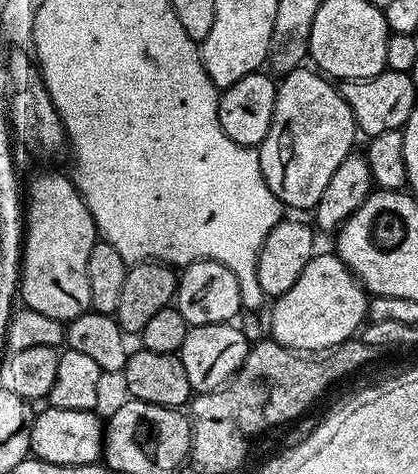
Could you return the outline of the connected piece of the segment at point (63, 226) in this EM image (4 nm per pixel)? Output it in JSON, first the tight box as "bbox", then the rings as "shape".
{"bbox":[18,174,97,323],"shape":[[[39,174],[25,186],[25,233],[18,293],[22,305],[61,323],[91,310],[89,252],[97,241],[95,221],[70,177]]]}

